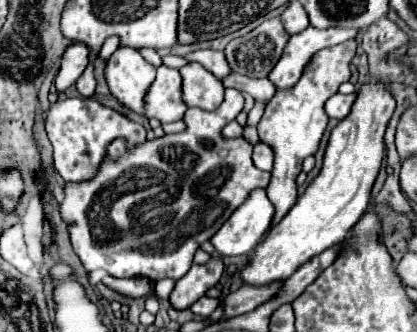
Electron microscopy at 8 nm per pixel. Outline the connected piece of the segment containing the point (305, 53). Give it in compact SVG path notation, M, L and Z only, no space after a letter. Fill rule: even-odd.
M308 27L300 35L292 35L284 47L280 61L270 71L268 79L278 89L294 87L296 81L300 79L306 63L312 59L312 55L316 55L324 47L338 45L342 41L354 39L356 33L358 31L340 31L336 27L332 31L316 31L314 27Z

